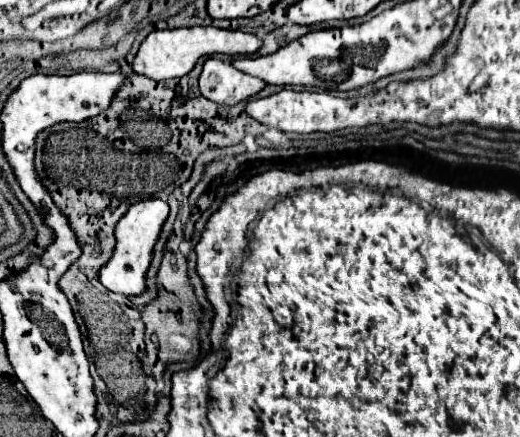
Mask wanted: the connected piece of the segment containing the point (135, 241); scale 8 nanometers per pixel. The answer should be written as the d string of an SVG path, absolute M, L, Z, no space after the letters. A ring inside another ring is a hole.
M145 199L135 203L125 217L117 225L117 247L113 259L105 267L101 267L101 283L115 293L123 293L127 297L141 295L147 289L147 269L153 259L153 247L159 239L161 227L169 217L169 205L163 199Z

